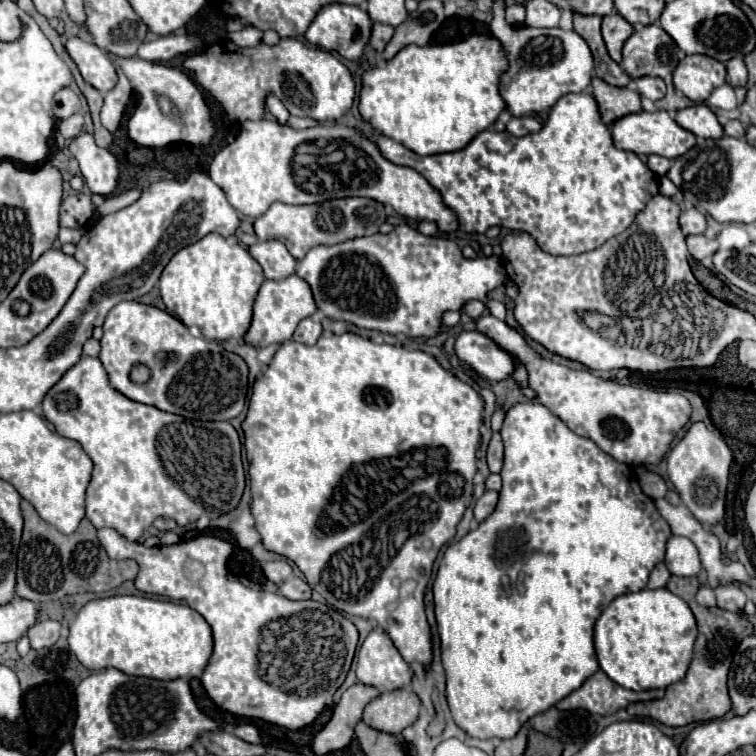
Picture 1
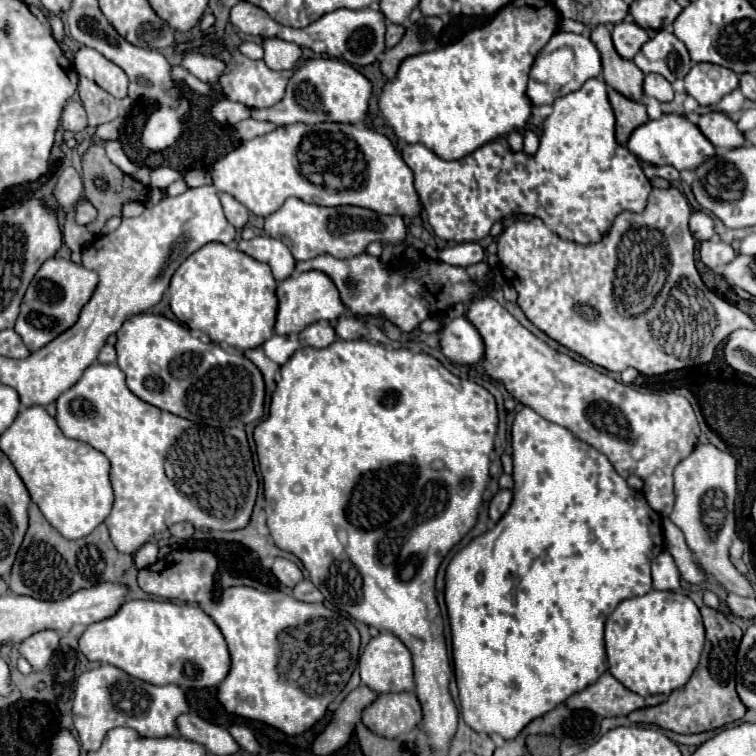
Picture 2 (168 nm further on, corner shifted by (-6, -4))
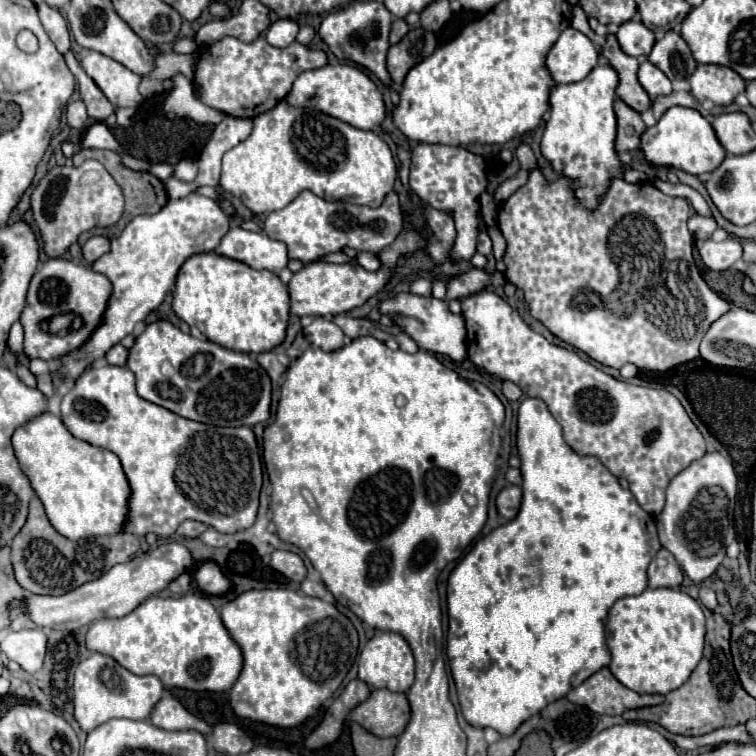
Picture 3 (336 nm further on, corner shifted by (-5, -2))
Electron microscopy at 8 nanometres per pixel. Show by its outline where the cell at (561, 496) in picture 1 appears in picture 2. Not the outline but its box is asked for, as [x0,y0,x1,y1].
[446,406,664,740]

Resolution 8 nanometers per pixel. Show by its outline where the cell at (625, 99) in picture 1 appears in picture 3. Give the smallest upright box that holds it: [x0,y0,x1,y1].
[615,100,647,154]

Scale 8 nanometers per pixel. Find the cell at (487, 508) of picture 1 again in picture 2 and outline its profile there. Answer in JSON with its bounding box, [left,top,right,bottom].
[488,490,512,522]

